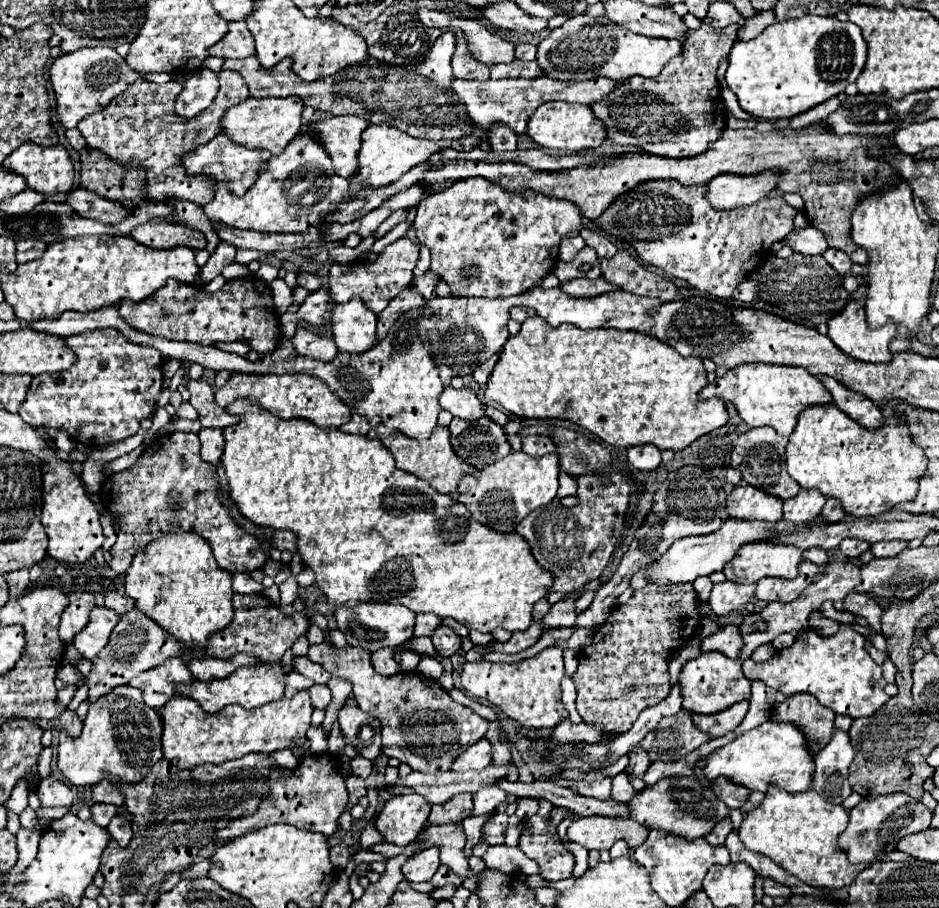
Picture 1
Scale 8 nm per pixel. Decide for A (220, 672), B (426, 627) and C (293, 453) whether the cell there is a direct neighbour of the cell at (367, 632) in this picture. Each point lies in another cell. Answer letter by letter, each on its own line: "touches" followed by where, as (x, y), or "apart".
A: apart
B: touches (414, 625)
C: touches (379, 602)

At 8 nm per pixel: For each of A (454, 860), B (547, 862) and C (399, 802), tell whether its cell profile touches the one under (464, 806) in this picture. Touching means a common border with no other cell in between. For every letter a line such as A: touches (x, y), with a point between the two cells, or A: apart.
A: touches (443, 824)
B: apart
C: touches (428, 814)

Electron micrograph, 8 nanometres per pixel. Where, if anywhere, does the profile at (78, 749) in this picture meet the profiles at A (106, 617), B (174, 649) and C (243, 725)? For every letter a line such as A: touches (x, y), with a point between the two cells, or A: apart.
A: apart
B: touches (108, 692)
C: touches (161, 736)

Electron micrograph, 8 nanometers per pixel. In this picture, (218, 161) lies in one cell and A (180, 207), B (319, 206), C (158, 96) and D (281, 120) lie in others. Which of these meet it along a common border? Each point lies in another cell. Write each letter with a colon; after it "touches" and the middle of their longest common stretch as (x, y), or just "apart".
A: apart
B: touches (248, 188)
C: touches (190, 152)
D: touches (245, 146)

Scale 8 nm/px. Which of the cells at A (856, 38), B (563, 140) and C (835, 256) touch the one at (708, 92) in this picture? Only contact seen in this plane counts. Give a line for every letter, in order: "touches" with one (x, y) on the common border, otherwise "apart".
A: touches (731, 47)
B: touches (600, 120)
C: apart

